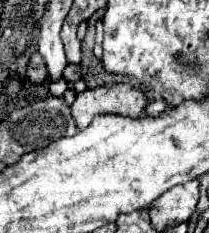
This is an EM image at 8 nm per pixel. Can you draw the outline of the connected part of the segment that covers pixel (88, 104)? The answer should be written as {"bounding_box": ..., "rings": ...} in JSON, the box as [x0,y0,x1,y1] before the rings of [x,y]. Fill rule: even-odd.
{"bounding_box":[71,85,147,129],"rings":[[[101,85],[95,89],[85,89],[77,95],[75,103],[71,105],[73,117],[78,129],[85,129],[97,113],[117,113],[139,117],[145,113],[147,97],[143,91],[127,85]]]}

